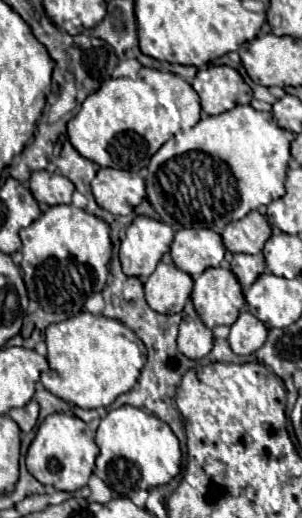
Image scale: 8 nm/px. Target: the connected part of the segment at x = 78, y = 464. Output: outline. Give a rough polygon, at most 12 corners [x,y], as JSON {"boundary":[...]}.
{"boundary":[[78,416],[44,418],[26,468],[42,484],[88,484],[98,446]]}

